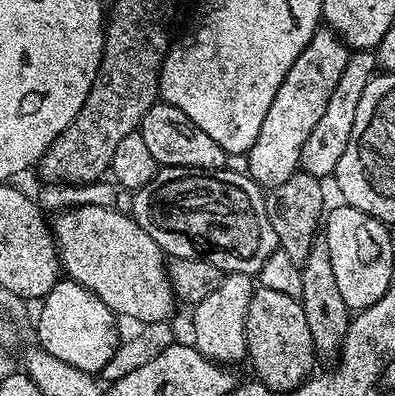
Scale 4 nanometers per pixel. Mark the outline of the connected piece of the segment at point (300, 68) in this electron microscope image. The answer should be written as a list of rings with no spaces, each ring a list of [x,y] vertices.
[[[318,29],[314,37],[310,37],[306,49],[298,53],[298,61],[290,65],[290,73],[286,73],[282,85],[278,85],[278,93],[274,93],[274,101],[270,101],[270,109],[266,109],[262,129],[258,129],[258,137],[254,140],[254,145],[250,145],[246,156],[246,173],[261,189],[282,185],[282,181],[290,181],[290,177],[300,170],[302,145],[306,145],[306,137],[310,137],[314,125],[318,125],[322,113],[326,113],[326,101],[330,101],[334,85],[338,85],[338,77],[342,77],[346,69],[349,54],[349,47],[331,29]]]

